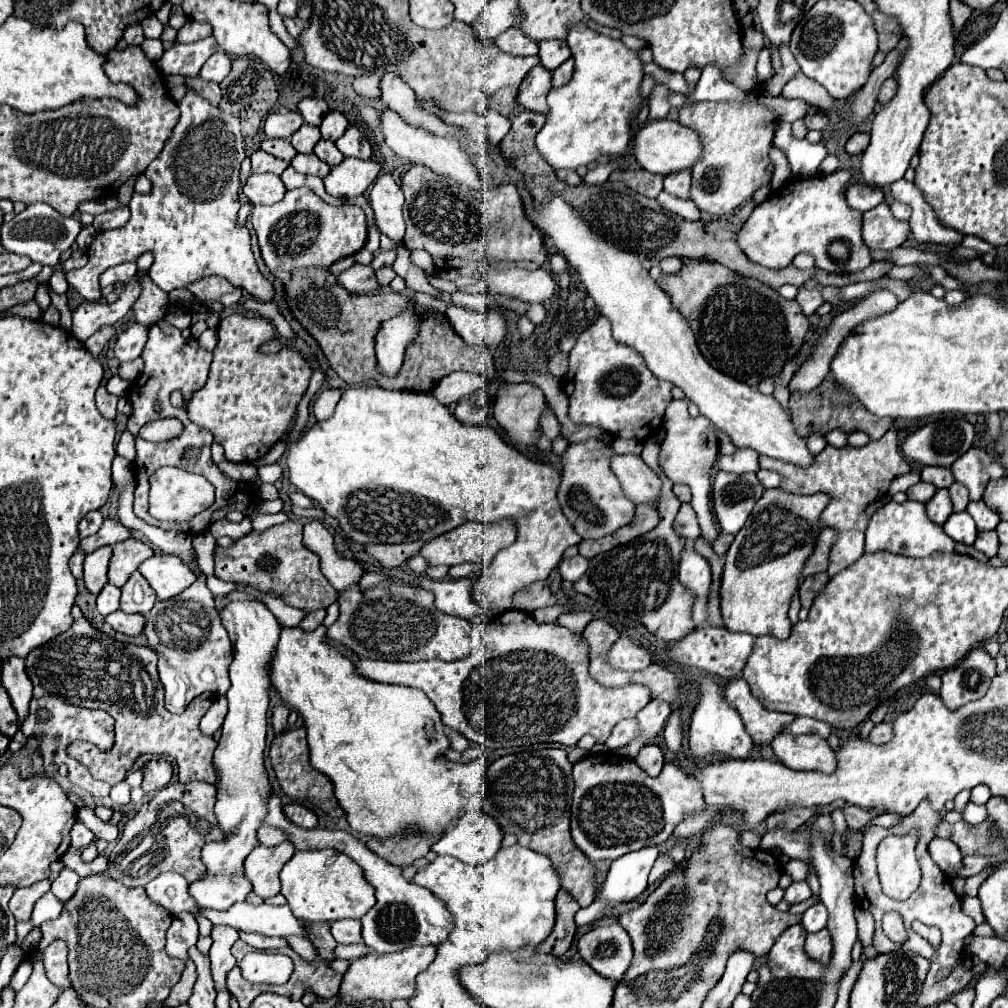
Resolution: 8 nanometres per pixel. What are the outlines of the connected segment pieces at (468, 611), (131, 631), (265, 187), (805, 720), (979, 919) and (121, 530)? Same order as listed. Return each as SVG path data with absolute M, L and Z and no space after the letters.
M444 579L444 581L416 581L416 585L430 589L436 595L436 607L444 613L470 619L472 615L486 615L474 601L470 601L470 587L476 579Z
M114 611L106 617L106 621L120 633L124 635L138 635L142 631L142 625L146 623L146 619L140 615L140 613L134 613L134 615L128 615L128 613L122 613L122 611Z
M262 173L262 175L250 175L248 181L244 183L242 193L248 197L250 203L260 203L260 205L272 205L282 201L286 187L282 185L278 175L272 173Z
M796 717L790 725L786 725L788 733L792 735L804 735L804 733L816 733L820 737L828 737L832 733L832 727L826 725L824 721L818 721L818 719L812 719L812 717Z
M962 897L962 909L964 909L964 913L966 913L966 915L970 915L976 923L984 923L986 919L984 919L984 915L982 915L982 911L980 911L980 905L978 905L978 903L980 903L978 899Z
M106 517L102 527L98 529L98 533L94 533L94 535L90 535L90 537L80 541L80 549L86 551L86 553L92 553L92 551L96 551L102 545L116 545L116 543L128 539L130 535L132 535L130 529L124 527L118 519Z

